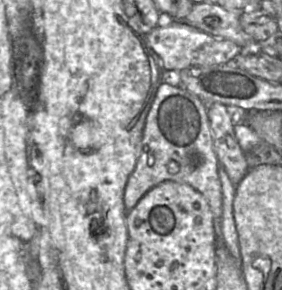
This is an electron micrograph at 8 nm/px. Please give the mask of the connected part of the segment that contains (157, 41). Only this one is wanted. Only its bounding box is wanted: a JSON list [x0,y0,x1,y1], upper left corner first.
[145,19,244,74]

